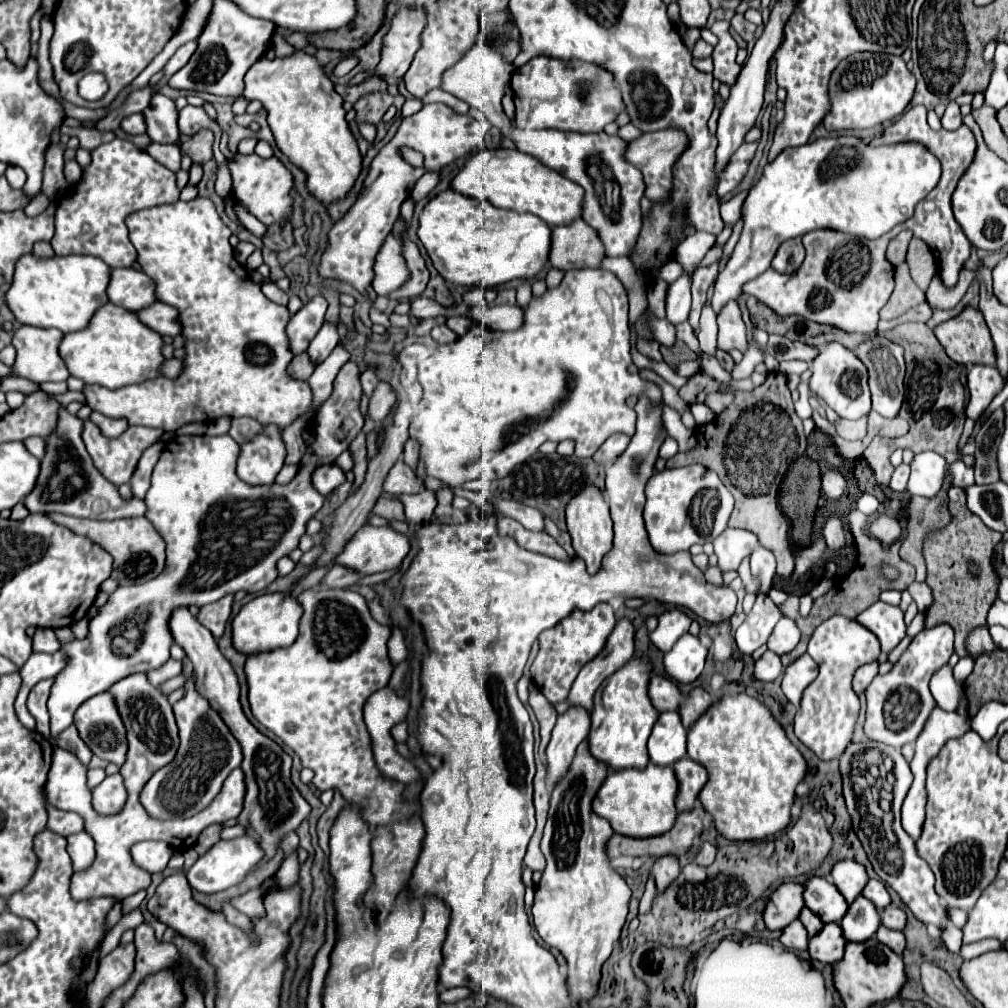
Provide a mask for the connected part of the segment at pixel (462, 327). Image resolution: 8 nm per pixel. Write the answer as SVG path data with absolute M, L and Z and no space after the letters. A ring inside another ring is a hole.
M454 316L454 318L446 320L446 326L450 330L454 330L458 336L464 336L474 326L474 320L468 318L468 316Z

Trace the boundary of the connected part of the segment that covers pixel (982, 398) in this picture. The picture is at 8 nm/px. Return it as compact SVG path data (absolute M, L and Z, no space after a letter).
M972 366L968 372L968 392L970 402L966 408L968 418L978 418L982 410L992 402L992 398L1002 390L1004 380L996 366Z

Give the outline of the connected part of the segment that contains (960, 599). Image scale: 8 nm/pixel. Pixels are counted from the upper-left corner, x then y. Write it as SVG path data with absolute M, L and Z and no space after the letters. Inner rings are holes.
M952 486L948 490L948 510L950 510L950 524L932 530L924 538L924 560L928 568L926 584L932 590L934 602L925 612L925 628L932 628L940 623L952 624L956 632L956 640L966 640L974 628L986 626L986 616L997 598L998 579L992 568L992 554L994 546L1002 540L1002 534L990 530L978 516L974 516L966 508L966 496L962 488ZM968 560L976 560L980 564L980 576L968 576Z

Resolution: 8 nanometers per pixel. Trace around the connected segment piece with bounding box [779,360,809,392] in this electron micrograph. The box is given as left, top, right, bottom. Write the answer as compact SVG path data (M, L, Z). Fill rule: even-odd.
M800 360L783 361L780 363L779 371L786 375L788 379L787 386L791 392L797 390L800 380L800 375L808 368L809 368L808 363Z

